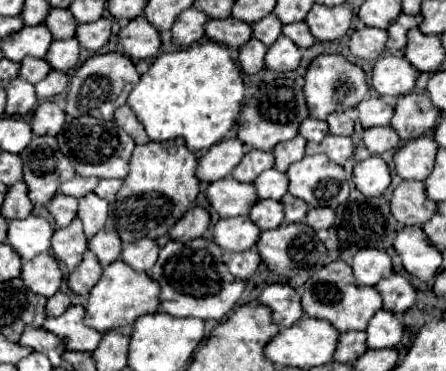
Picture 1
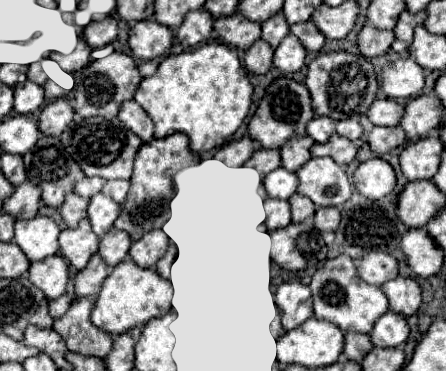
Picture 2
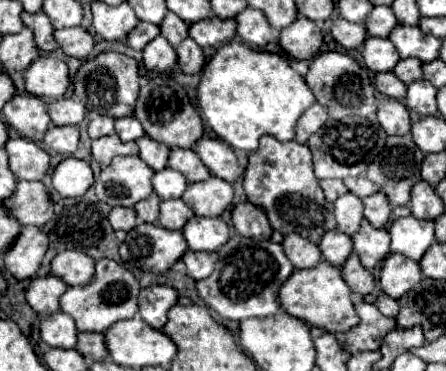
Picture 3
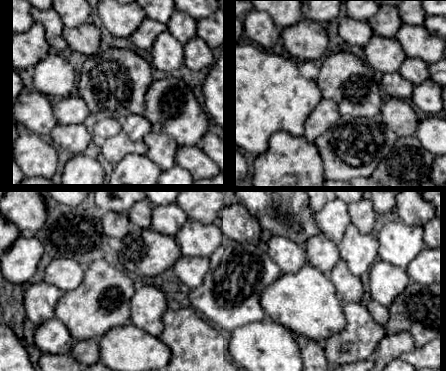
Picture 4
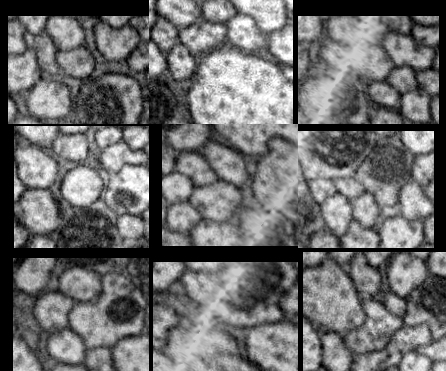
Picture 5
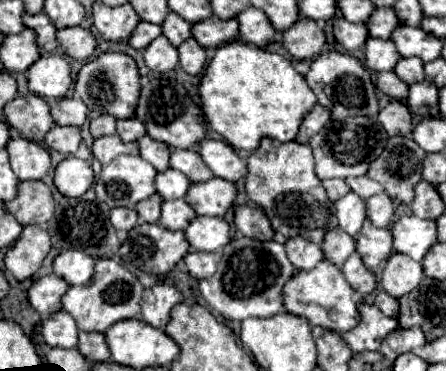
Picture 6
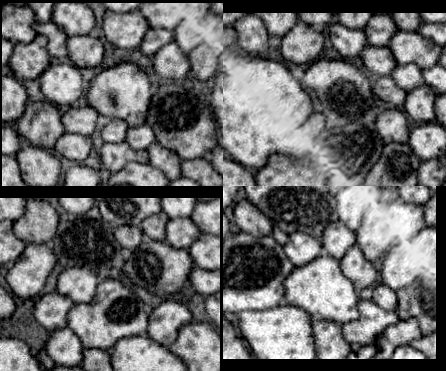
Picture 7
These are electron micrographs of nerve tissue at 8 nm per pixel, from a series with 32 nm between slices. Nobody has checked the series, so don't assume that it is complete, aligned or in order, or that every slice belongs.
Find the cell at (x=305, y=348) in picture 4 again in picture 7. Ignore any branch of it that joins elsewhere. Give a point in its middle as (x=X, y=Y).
(x=333, y=348)

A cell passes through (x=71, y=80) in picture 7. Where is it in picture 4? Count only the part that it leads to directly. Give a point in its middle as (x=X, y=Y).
(x=55, y=77)

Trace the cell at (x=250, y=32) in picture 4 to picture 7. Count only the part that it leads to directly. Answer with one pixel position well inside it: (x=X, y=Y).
(x=253, y=36)

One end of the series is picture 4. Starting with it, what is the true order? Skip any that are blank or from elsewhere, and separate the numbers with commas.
4, 2, 5, 3, 6, 1, 7

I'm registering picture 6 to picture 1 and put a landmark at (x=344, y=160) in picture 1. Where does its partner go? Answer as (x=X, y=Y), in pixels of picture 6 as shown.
(x=101, y=160)

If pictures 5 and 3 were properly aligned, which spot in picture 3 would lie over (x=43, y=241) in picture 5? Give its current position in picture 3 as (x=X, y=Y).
(x=33, y=233)

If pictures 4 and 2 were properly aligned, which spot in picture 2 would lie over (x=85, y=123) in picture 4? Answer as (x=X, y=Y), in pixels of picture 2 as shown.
(x=373, y=125)

